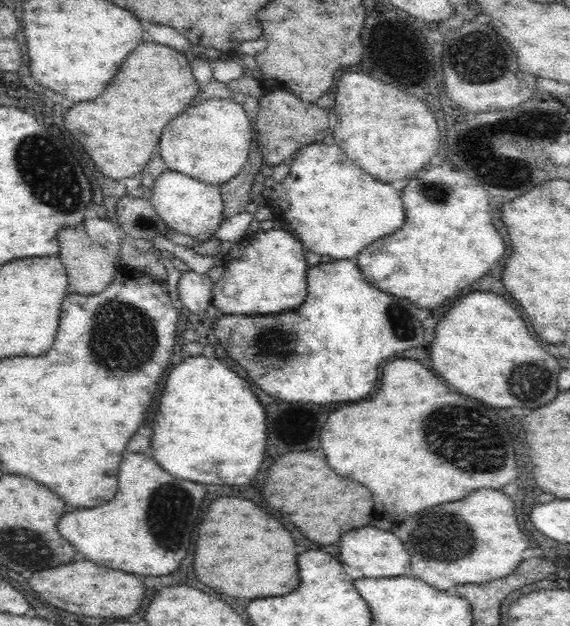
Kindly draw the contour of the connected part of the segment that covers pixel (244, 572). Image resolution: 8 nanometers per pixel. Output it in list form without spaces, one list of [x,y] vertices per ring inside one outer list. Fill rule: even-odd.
[[[219,497],[209,507],[197,533],[195,573],[201,583],[233,599],[279,597],[301,583],[291,533],[259,505],[239,497]]]

